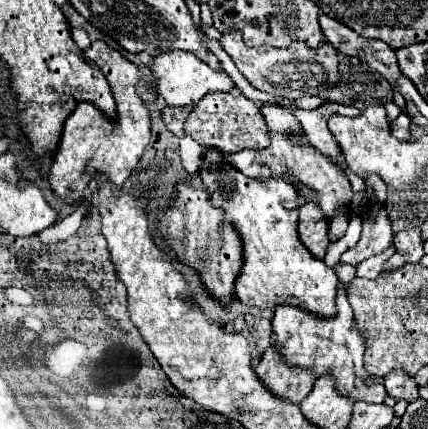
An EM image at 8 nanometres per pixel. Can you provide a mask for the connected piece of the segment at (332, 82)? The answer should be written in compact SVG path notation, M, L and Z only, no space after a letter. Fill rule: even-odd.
M234 32L234 34L222 34L220 44L230 54L238 70L244 74L244 78L262 92L296 100L302 96L322 94L338 84L338 76L340 76L338 74L338 52L330 42L324 42L316 50L312 50L304 42L292 42L292 46L284 50L274 48L274 46L248 48L242 42L242 36Z

